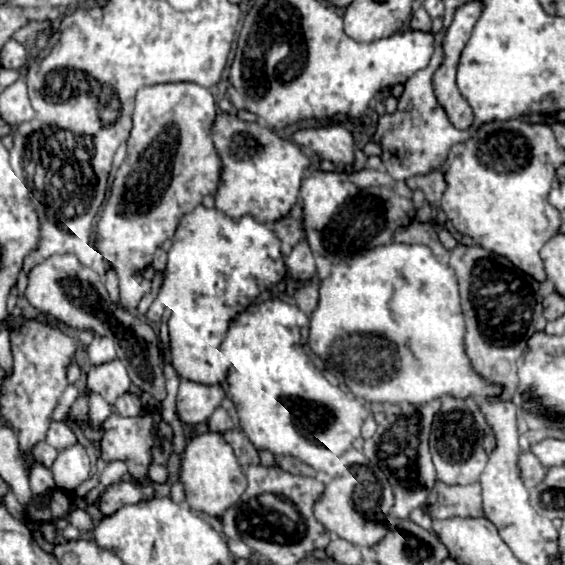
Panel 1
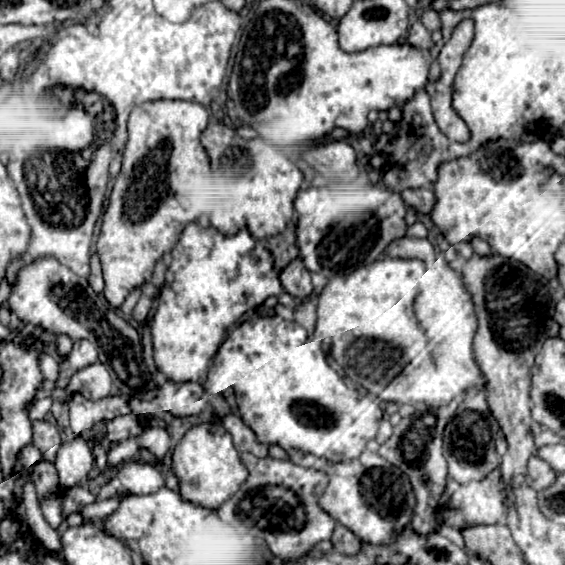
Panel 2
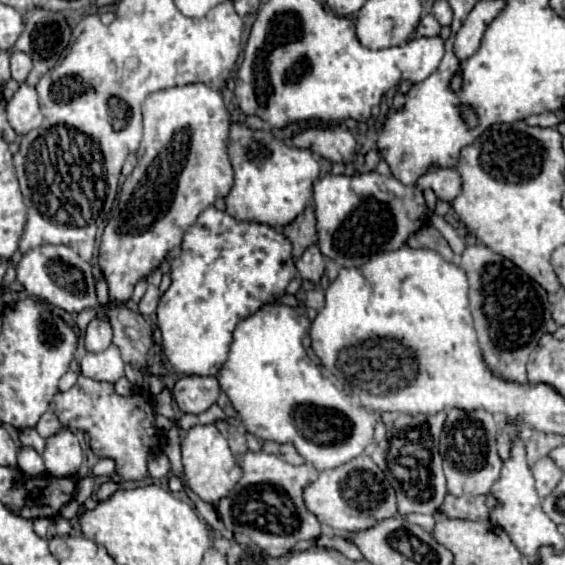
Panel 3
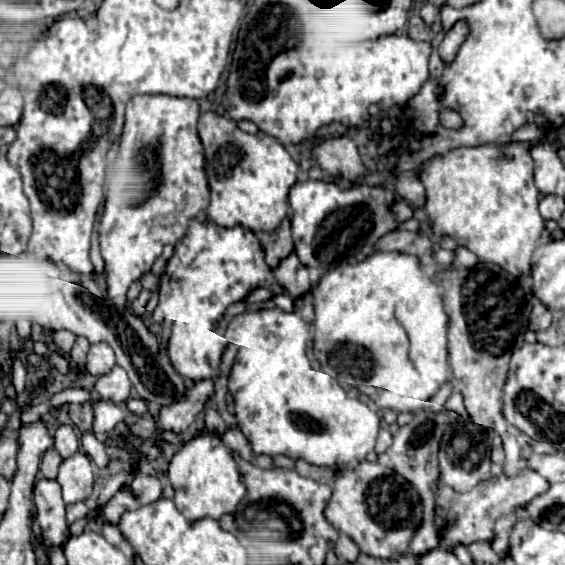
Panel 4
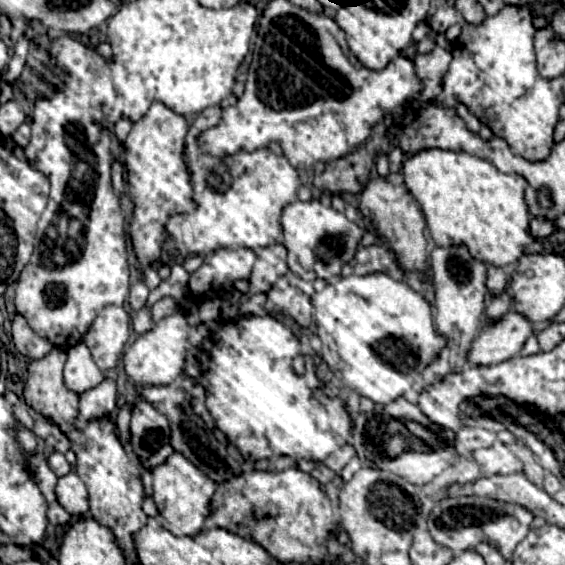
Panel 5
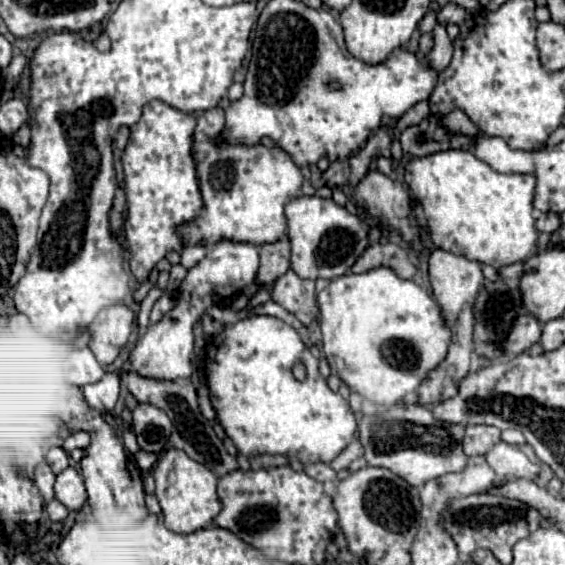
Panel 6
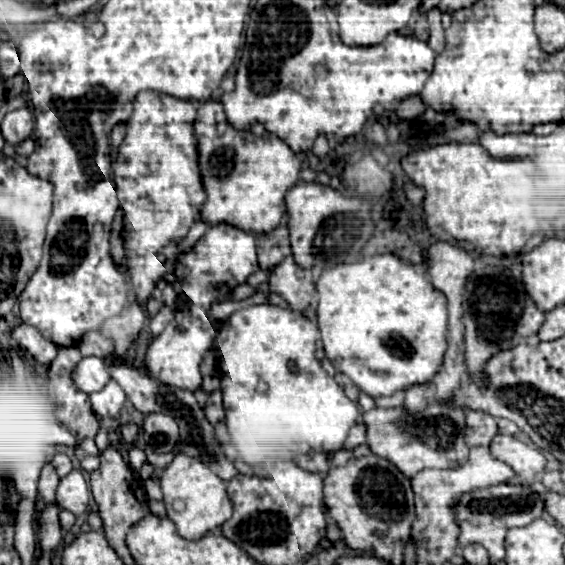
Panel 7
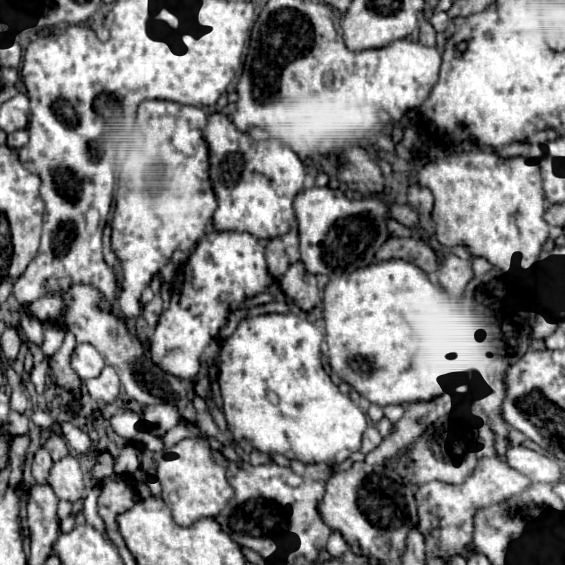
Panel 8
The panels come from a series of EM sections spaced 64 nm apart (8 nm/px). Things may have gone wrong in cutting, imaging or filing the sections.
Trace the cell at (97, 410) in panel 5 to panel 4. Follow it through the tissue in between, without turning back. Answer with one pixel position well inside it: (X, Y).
(115, 387)

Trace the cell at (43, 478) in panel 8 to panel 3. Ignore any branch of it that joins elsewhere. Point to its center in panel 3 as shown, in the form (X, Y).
(30, 438)

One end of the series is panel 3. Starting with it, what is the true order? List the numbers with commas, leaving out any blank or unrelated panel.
3, 1, 2, 4, 8, 7, 6, 5

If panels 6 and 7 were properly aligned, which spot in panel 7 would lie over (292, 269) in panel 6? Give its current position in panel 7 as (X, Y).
(287, 260)

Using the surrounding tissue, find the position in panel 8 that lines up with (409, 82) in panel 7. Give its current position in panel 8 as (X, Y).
(414, 91)

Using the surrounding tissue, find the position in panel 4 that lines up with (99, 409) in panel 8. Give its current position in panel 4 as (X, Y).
(109, 413)

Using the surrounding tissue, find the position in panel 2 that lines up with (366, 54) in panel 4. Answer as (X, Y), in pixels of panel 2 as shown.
(366, 63)

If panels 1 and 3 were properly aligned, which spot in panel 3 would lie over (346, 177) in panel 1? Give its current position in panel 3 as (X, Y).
(353, 184)

